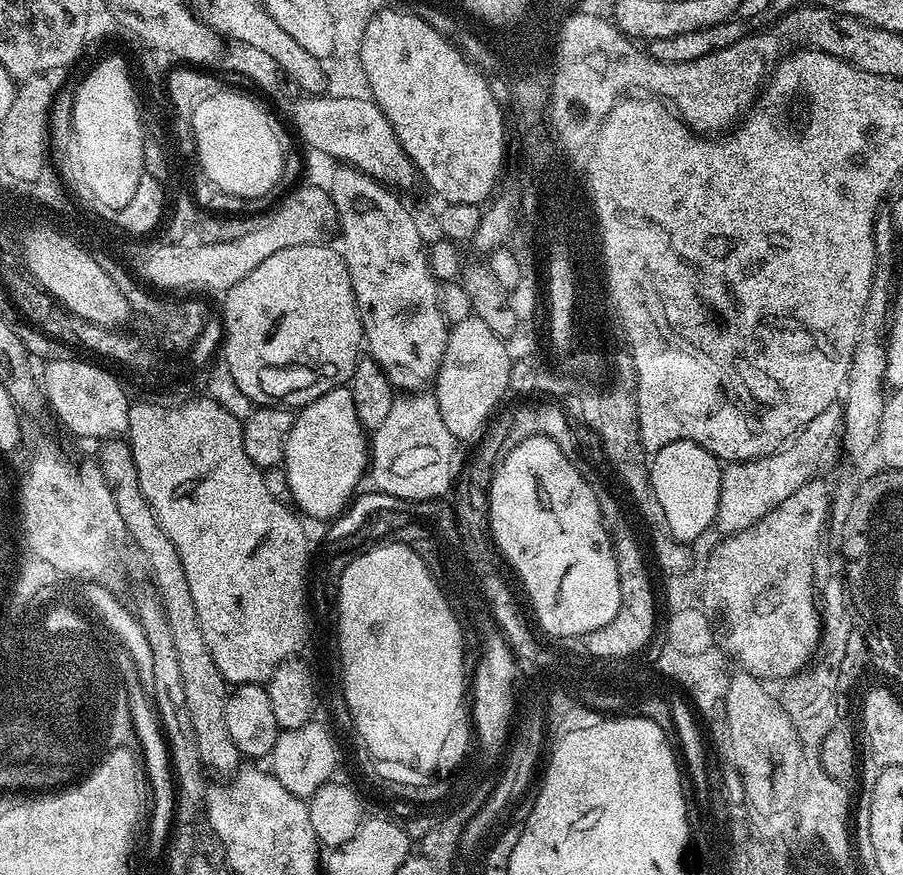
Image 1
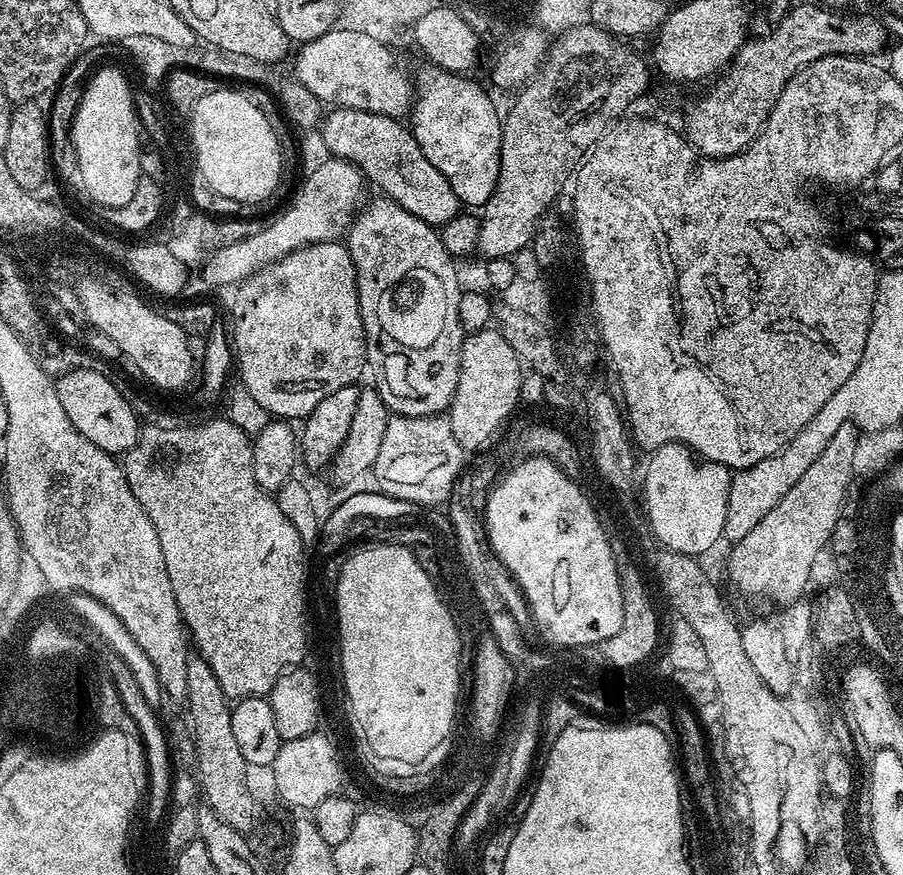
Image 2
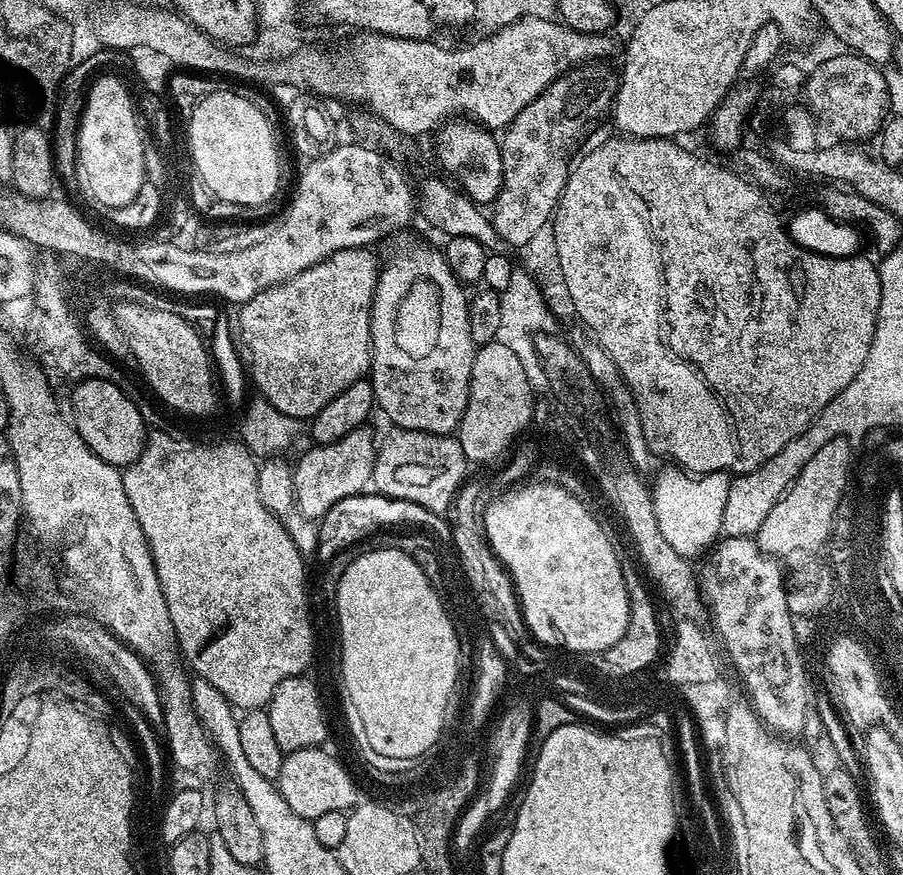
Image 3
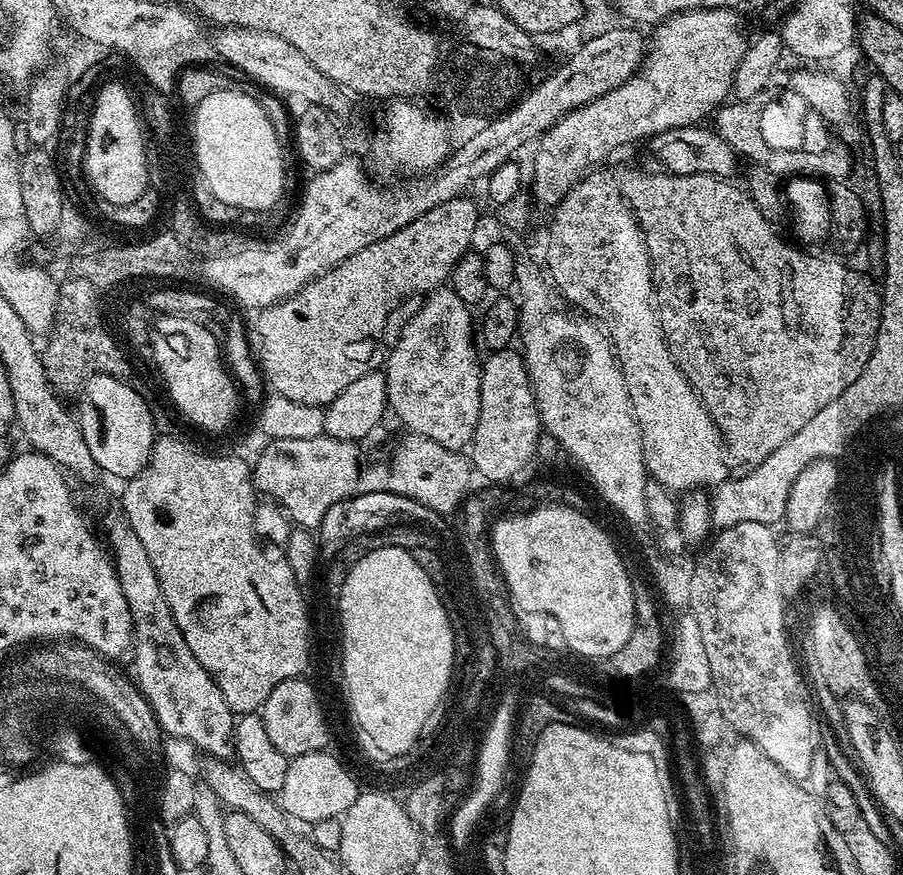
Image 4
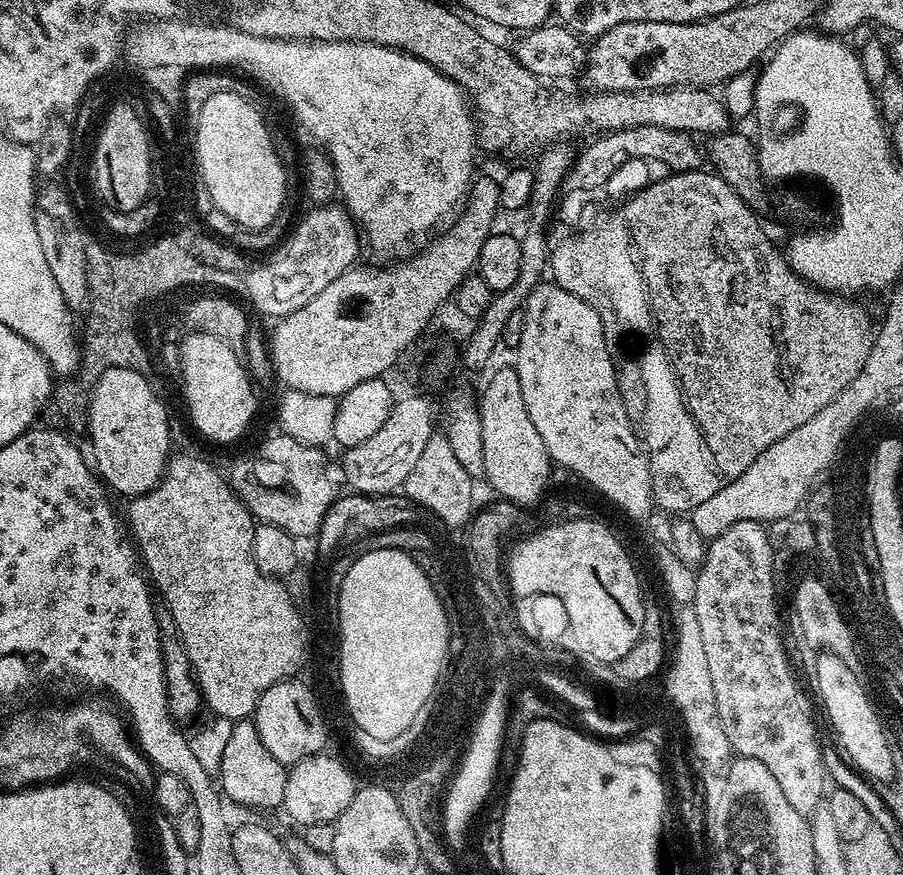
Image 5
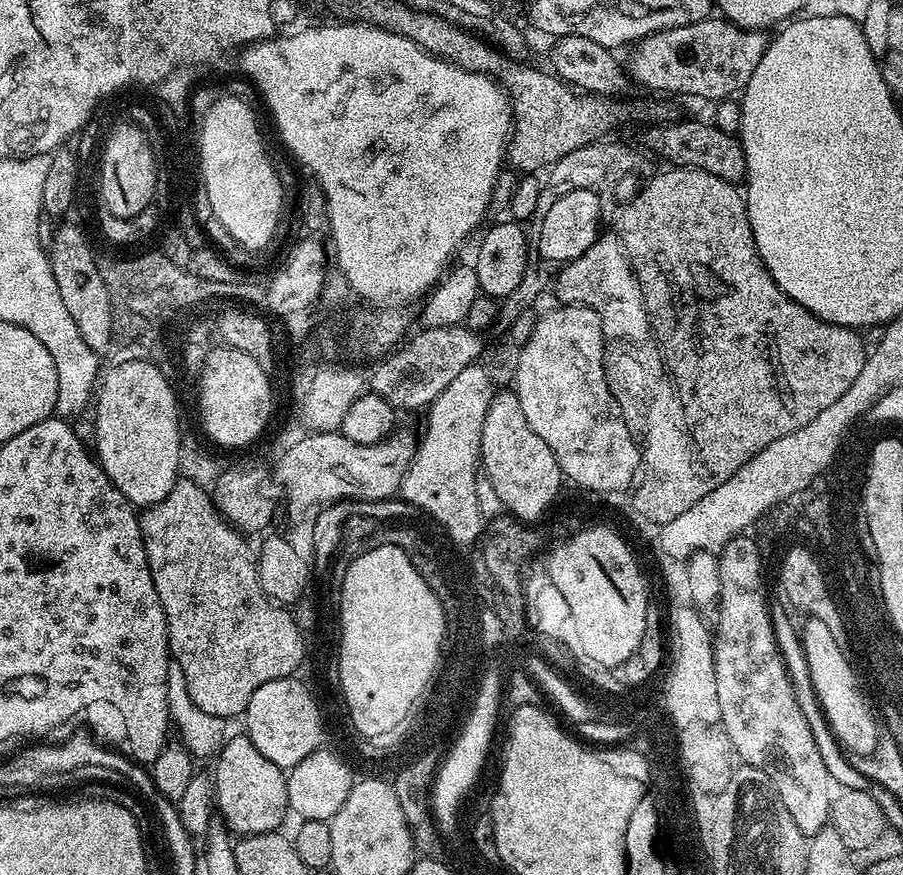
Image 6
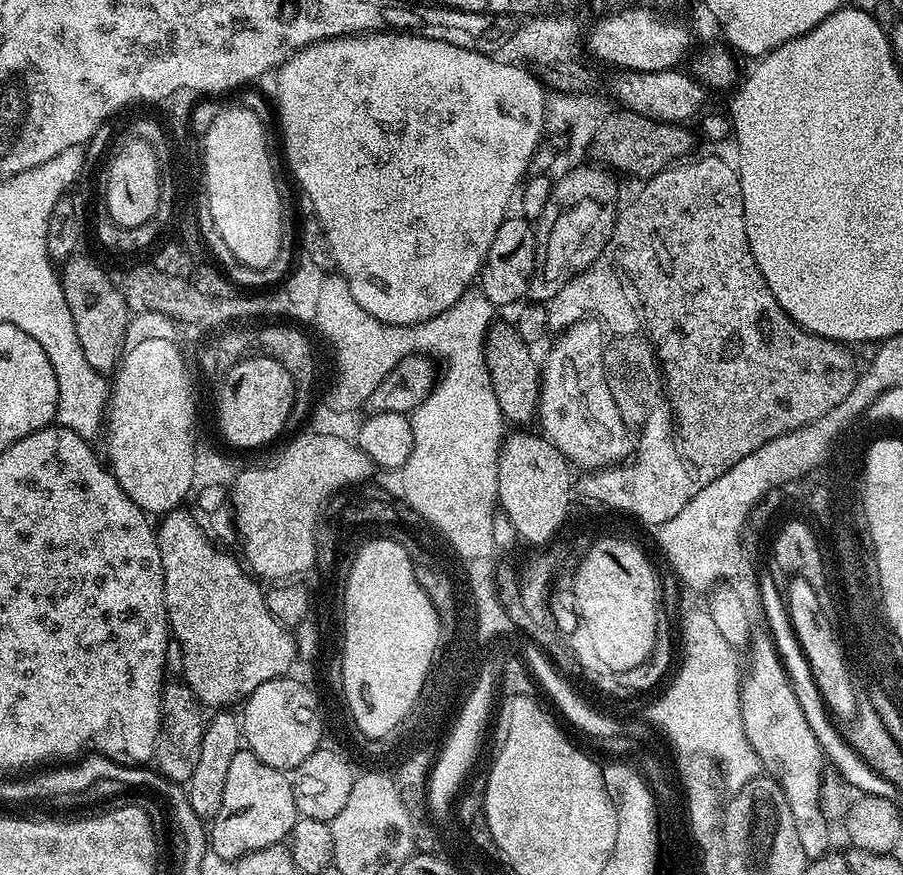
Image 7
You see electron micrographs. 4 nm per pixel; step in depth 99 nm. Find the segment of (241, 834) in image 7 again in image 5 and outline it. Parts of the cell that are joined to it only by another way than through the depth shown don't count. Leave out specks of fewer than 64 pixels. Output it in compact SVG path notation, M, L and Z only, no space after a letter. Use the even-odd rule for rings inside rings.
M255 719L237 720L230 730L230 739L226 742L226 751L222 754L218 787L229 801L241 804L244 808L277 808L284 802L288 768L258 738Z

